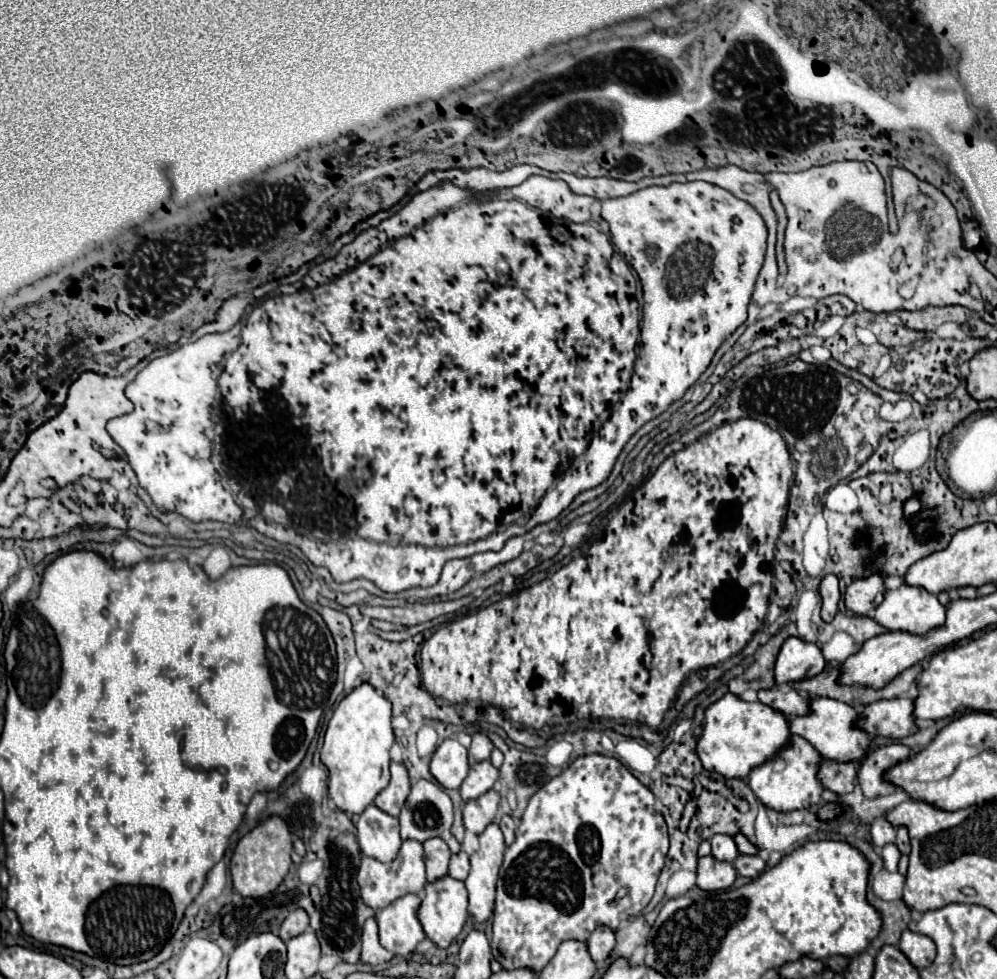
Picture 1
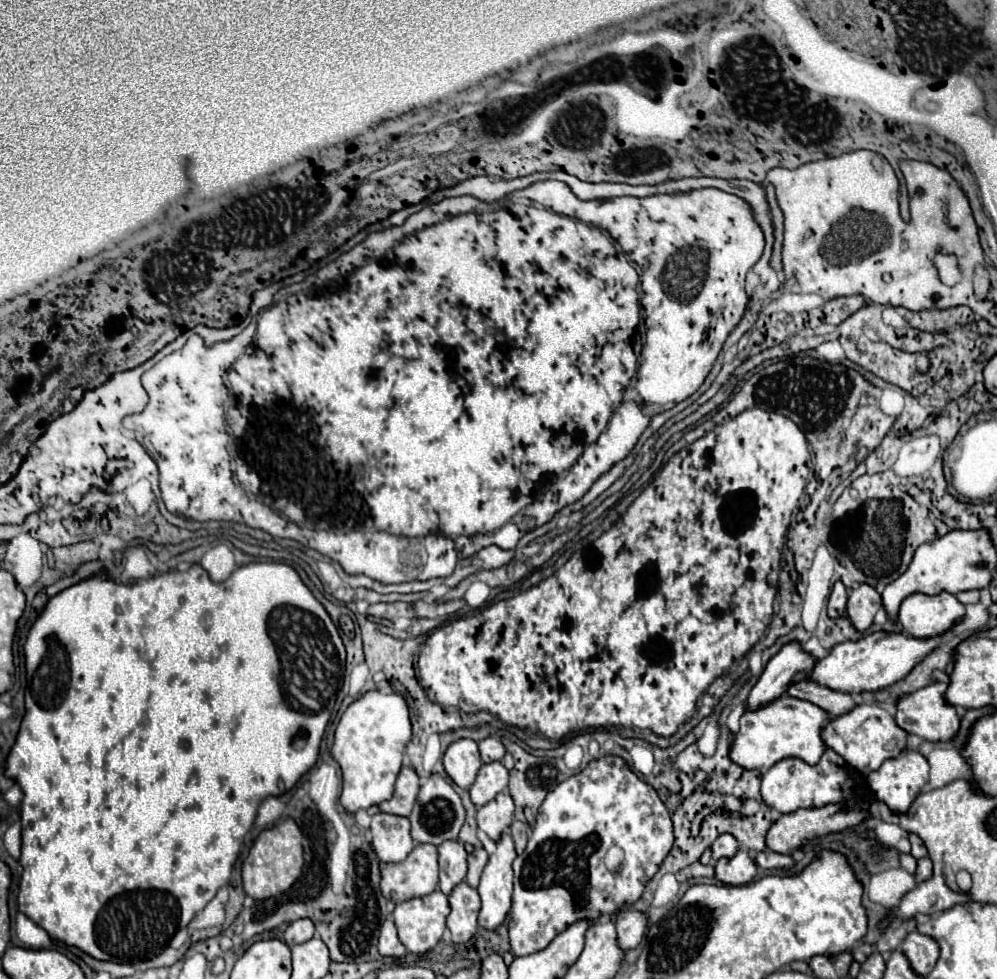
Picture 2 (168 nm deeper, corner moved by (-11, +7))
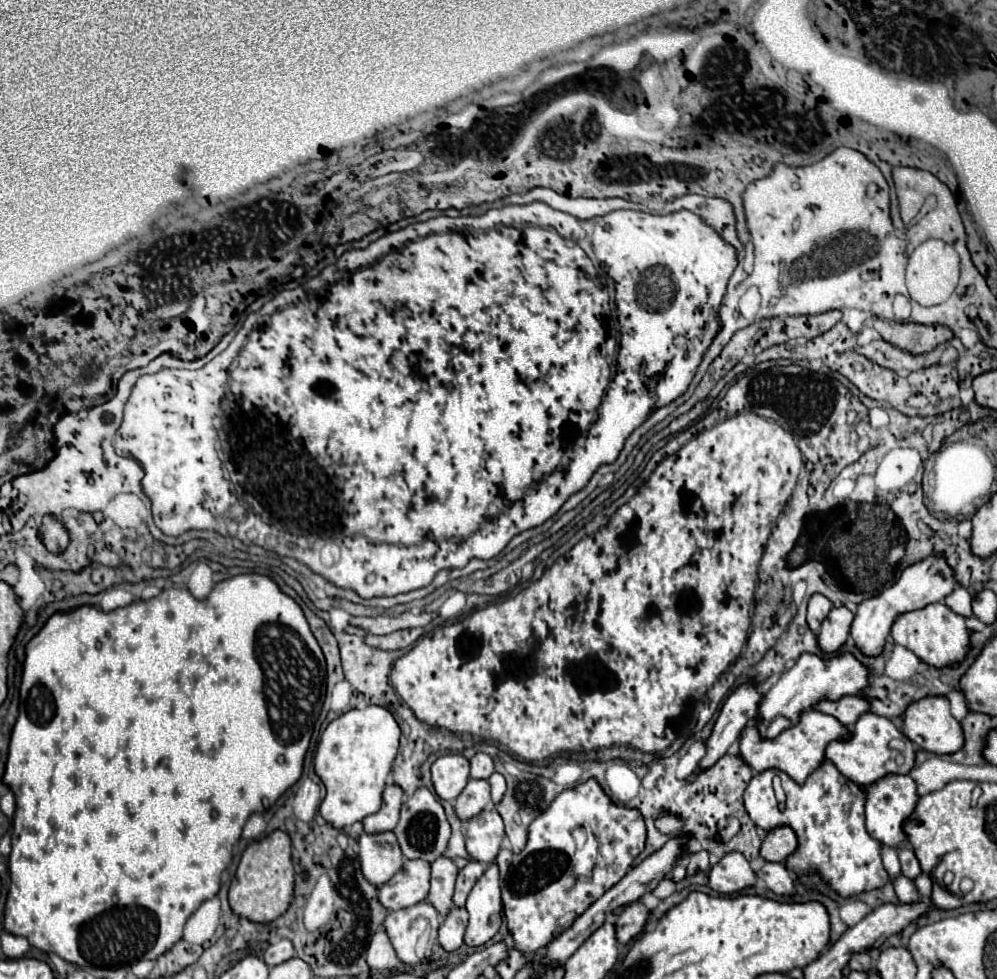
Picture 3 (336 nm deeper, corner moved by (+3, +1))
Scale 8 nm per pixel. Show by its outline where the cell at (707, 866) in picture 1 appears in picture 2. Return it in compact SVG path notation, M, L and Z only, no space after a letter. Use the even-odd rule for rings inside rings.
M737 851L731 859L723 857L715 863L715 877L727 885L747 885L757 875L757 865L747 851Z

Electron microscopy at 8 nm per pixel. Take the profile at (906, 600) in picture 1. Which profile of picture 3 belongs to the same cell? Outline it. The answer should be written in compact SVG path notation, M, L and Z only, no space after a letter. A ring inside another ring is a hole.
M929 603L923 609L901 613L891 627L893 641L911 649L919 659L929 661L929 665L957 665L969 649L969 635L965 619L945 603Z

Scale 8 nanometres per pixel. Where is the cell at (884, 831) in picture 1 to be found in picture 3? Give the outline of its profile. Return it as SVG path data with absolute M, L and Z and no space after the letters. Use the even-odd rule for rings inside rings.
M881 845L881 857L883 857L883 865L889 873L889 877L897 877L897 873L901 873L901 867L899 867L899 859L897 859L897 849L895 847L889 847L889 845Z

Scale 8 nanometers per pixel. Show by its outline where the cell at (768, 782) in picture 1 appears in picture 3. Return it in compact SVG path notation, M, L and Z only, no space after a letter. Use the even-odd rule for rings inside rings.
M823 761L803 785L795 783L779 769L757 773L749 781L743 799L745 809L757 827L769 831L773 827L789 825L797 833L799 847L787 857L785 863L795 873L819 871L841 897L877 889L889 881L889 875L881 863L881 843L875 841L865 829L865 789L843 777L831 761ZM775 775L781 777L787 795L785 811L779 811L771 785Z

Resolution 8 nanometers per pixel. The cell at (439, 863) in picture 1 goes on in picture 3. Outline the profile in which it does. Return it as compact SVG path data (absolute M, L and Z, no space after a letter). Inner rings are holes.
M445 855L437 857L437 861L431 863L431 889L427 899L441 915L449 913L449 909L453 907L451 899L457 873L459 873L457 865Z

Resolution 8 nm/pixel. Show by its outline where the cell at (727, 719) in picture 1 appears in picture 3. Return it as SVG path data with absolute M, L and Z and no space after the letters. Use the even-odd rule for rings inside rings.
M807 709L801 713L801 719L797 725L781 731L775 739L765 739L759 733L757 725L747 725L739 737L739 757L755 771L767 771L767 769L781 769L787 775L791 775L797 783L803 783L807 775L821 765L825 759L823 751L825 745L833 739L847 737L847 727L843 727L835 717L825 715L815 709Z

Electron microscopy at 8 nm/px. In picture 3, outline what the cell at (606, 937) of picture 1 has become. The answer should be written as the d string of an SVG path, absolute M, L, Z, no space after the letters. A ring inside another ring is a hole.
M631 903L627 907L623 907L623 911L619 913L617 921L615 921L615 937L621 945L629 943L635 935L641 933L645 921L647 921L649 911L643 905Z

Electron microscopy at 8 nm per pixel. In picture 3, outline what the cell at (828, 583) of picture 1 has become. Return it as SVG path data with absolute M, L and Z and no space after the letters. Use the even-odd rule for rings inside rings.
M815 593L815 595L809 599L807 623L809 623L809 629L811 629L813 633L819 633L821 623L823 623L823 619L829 615L831 607L833 607L831 601L829 601L825 595L821 595L821 593Z

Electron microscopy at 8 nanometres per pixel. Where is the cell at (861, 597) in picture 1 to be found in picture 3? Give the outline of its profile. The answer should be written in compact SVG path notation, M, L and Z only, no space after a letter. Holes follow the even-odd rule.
M845 605L833 607L831 613L825 617L819 633L819 645L825 653L835 653L849 637L851 623L855 613L849 611Z

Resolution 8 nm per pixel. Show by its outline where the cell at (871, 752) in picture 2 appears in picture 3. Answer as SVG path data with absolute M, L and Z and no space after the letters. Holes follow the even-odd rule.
M863 713L849 731L851 735L847 739L835 739L825 747L825 759L829 759L853 783L867 787L873 781L885 777L887 773L909 773L909 769L913 767L913 761L915 761L913 743L887 717L879 717L875 713ZM891 739L903 739L905 751L889 749ZM899 755L903 757L903 763L897 763Z

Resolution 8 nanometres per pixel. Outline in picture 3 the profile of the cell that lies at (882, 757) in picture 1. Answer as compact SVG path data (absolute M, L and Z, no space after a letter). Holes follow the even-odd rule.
M889 773L885 777L881 777L879 781L867 785L867 803L865 803L865 817L867 817L867 831L873 839L885 843L885 845L893 845L899 847L899 843L903 843L907 837L901 829L903 821L913 813L915 803L917 803L917 791L915 791L915 781L909 775L895 775Z

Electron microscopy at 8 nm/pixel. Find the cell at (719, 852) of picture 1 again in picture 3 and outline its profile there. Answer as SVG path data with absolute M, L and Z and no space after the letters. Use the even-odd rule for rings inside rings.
M699 851L693 853L689 857L689 865L687 865L687 875L699 873L699 871L707 871L709 869L709 853L707 851Z

